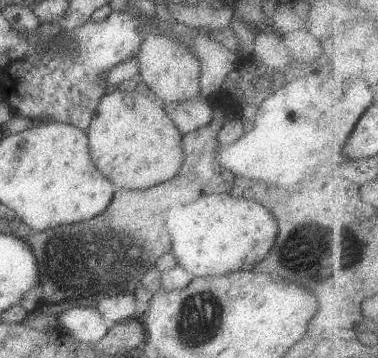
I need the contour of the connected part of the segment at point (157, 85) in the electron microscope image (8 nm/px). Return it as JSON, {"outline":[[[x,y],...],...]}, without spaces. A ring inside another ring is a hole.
{"outline":[[[162,31],[158,35],[147,34],[139,45],[136,59],[140,82],[161,101],[181,103],[181,101],[198,98],[200,83],[198,59],[189,53],[183,44],[174,41],[168,32]]]}

